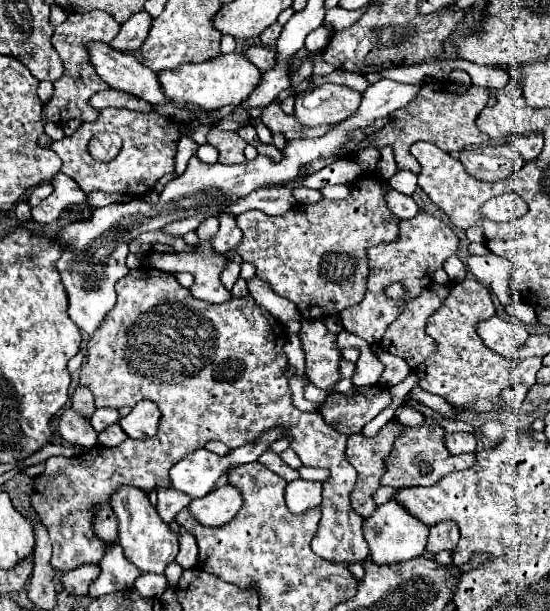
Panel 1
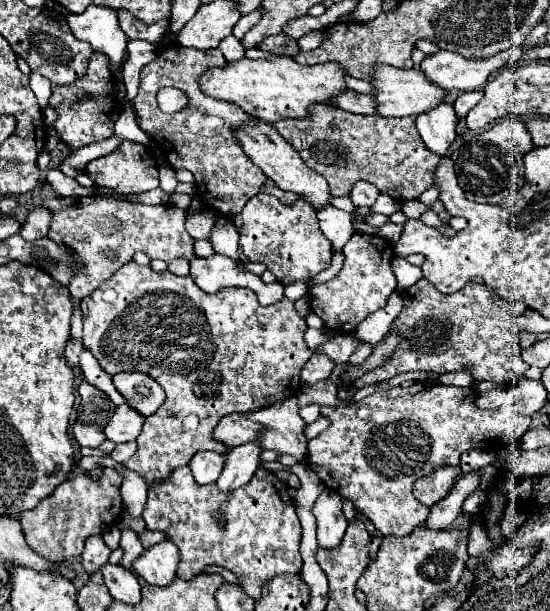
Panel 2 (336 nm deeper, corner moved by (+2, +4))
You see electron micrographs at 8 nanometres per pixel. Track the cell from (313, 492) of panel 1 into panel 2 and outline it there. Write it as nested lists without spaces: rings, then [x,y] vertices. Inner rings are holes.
[[[324,488],[314,506],[314,516],[318,522],[318,544],[324,550],[340,546],[348,520],[342,514],[342,498],[334,490]]]

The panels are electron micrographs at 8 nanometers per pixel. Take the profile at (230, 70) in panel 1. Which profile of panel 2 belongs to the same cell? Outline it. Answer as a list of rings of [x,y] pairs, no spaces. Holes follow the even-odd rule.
[[[268,56],[264,60],[242,58],[228,62],[224,70],[208,70],[202,74],[200,86],[212,98],[234,102],[244,112],[266,122],[278,122],[282,118],[306,118],[312,104],[332,104],[332,98],[348,90],[346,74],[338,62],[300,66],[288,56]]]

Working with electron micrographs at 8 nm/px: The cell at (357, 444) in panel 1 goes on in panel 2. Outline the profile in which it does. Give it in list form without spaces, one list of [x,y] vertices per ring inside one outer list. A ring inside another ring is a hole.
[[[416,382],[408,388],[392,386],[388,390],[376,390],[360,402],[342,406],[322,406],[320,416],[328,418],[328,428],[308,442],[308,464],[320,480],[328,478],[328,486],[342,498],[350,500],[358,512],[362,512],[382,536],[406,536],[414,528],[422,526],[430,508],[416,502],[412,496],[414,482],[426,474],[432,474],[438,466],[458,466],[460,454],[472,448],[504,450],[522,440],[530,428],[530,418],[510,414],[504,410],[482,410],[474,404],[476,390]]]

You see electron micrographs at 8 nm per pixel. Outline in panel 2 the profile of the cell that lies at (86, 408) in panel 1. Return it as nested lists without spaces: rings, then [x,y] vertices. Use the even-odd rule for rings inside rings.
[[[70,338],[70,340],[66,342],[64,356],[66,356],[66,360],[68,360],[68,364],[70,364],[70,366],[76,366],[76,364],[78,364],[78,356],[80,356],[80,352],[82,352],[82,350],[84,350],[84,346],[82,346],[82,340]]]

